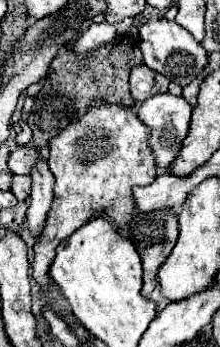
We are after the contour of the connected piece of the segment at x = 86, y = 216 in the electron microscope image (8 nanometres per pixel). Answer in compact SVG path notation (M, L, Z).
M101 105L89 109L79 121L67 125L57 137L49 141L49 169L55 175L55 189L53 189L53 205L47 213L43 233L39 233L35 245L33 245L33 279L41 287L41 295L47 293L49 287L49 267L55 259L55 249L57 245L69 237L73 231L77 231L81 225L91 221L95 213L105 213L105 217L115 225L115 227L125 227L135 211L135 199L133 199L133 187L137 185L149 185L155 177L155 161L151 157L151 149L147 149L147 125L143 125L135 117L135 109L121 109L121 105Z

